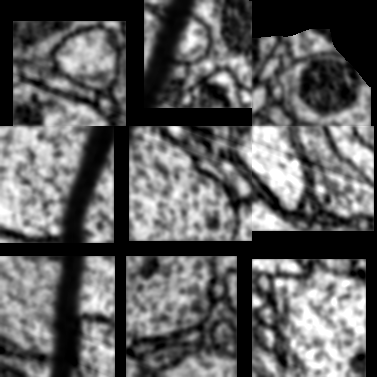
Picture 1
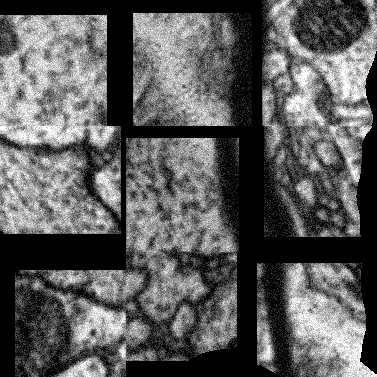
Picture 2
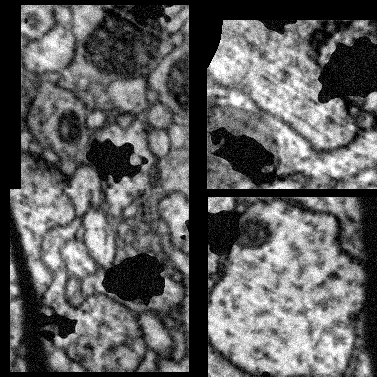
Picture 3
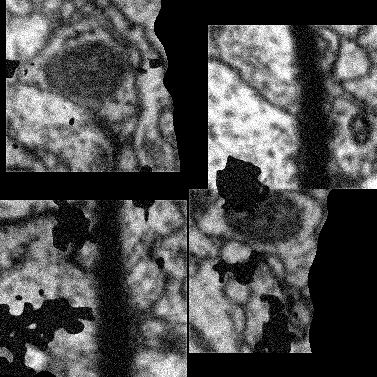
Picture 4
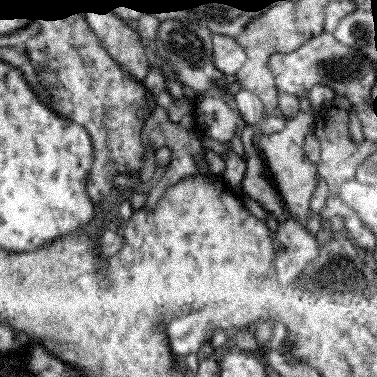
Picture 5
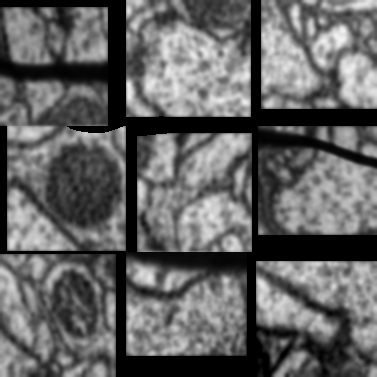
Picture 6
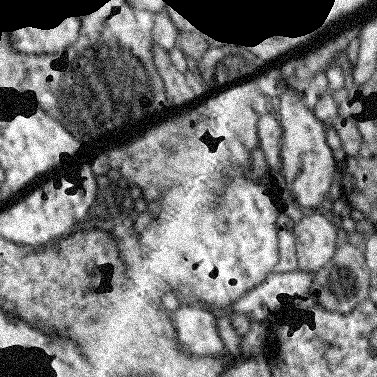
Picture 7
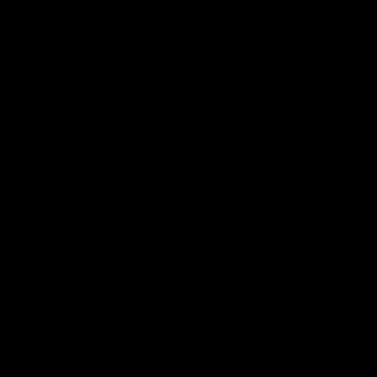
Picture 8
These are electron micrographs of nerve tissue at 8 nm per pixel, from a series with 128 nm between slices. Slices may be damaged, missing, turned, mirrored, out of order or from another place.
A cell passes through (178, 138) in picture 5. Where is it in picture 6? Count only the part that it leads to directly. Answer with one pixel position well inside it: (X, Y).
(303, 157)

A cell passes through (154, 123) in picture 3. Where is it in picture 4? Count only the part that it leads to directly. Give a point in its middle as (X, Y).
(235, 254)

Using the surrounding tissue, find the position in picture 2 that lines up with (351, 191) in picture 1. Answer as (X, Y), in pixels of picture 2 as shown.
(322, 147)

